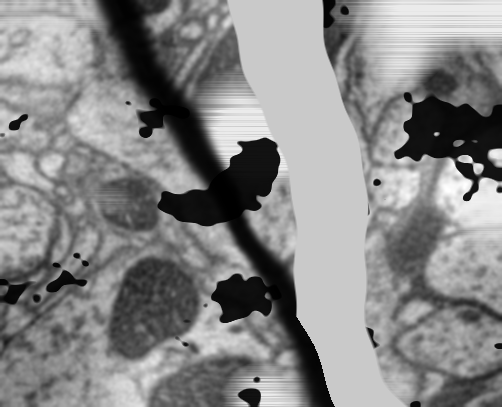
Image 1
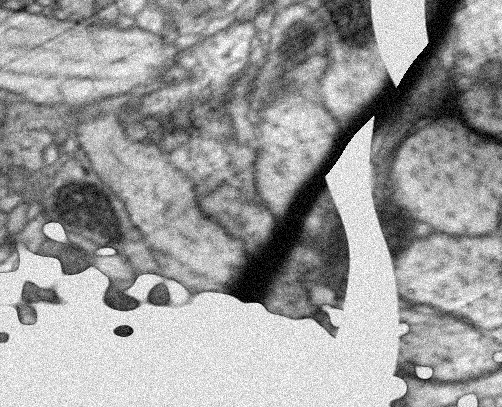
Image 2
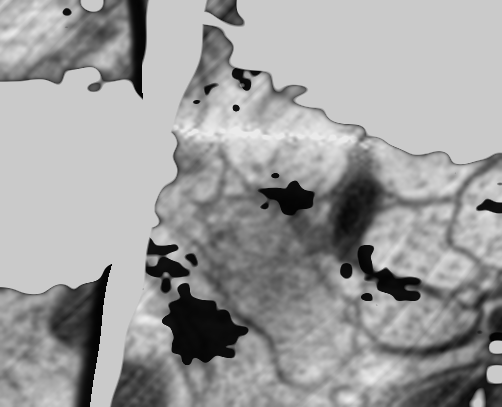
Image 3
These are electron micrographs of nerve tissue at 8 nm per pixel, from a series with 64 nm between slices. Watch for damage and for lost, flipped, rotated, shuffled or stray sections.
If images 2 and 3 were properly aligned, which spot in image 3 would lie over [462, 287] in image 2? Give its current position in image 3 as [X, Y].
[415, 253]

